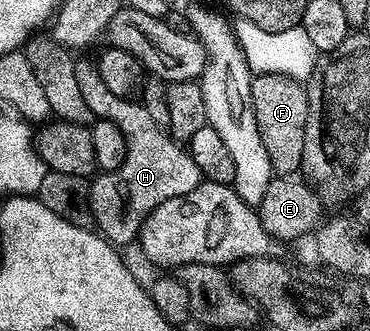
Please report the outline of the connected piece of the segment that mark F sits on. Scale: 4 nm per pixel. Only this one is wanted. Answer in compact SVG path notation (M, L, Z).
M256 74L251 80L251 99L257 132L261 132L265 152L269 152L272 171L279 176L294 175L303 165L305 152L305 124L309 116L306 85L284 74Z

